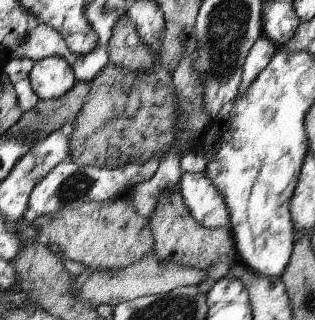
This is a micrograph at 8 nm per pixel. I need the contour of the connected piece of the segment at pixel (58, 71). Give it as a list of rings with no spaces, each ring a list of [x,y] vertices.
[[[49,56],[34,63],[28,78],[39,100],[64,96],[77,81],[73,67],[65,58]]]

